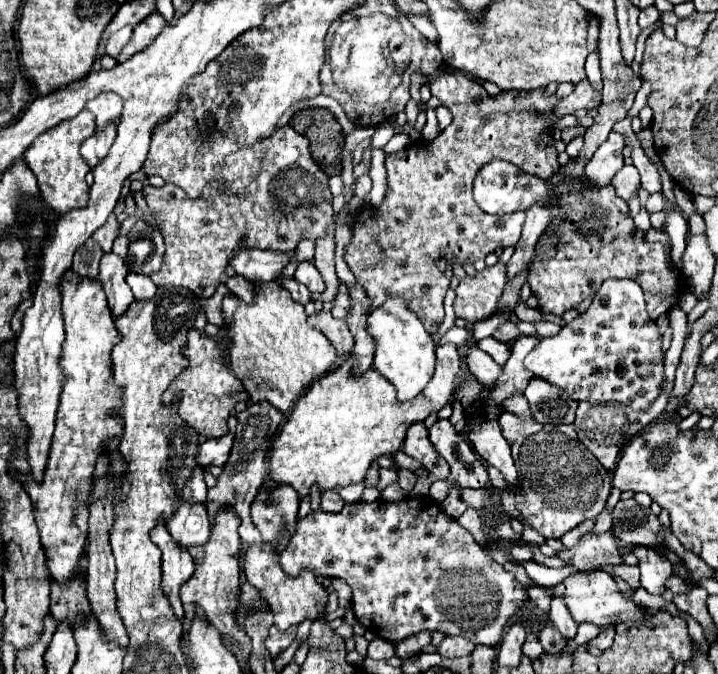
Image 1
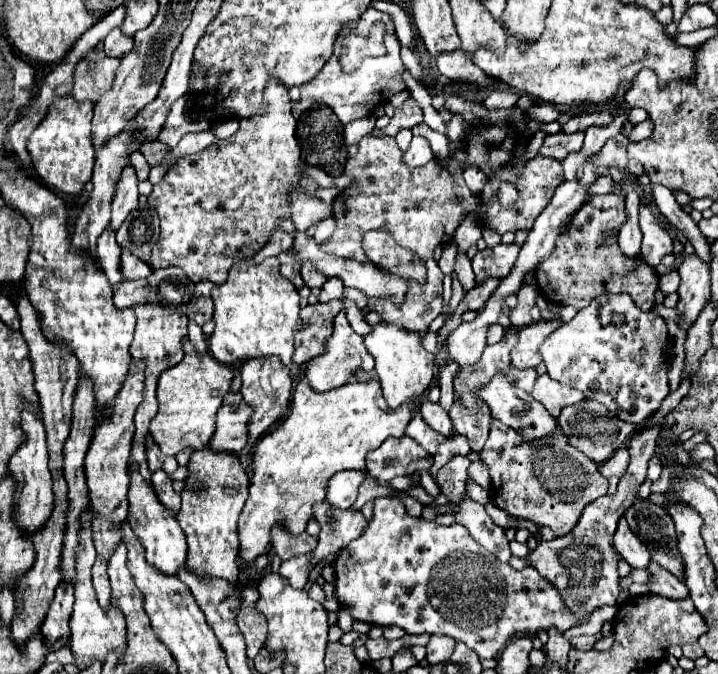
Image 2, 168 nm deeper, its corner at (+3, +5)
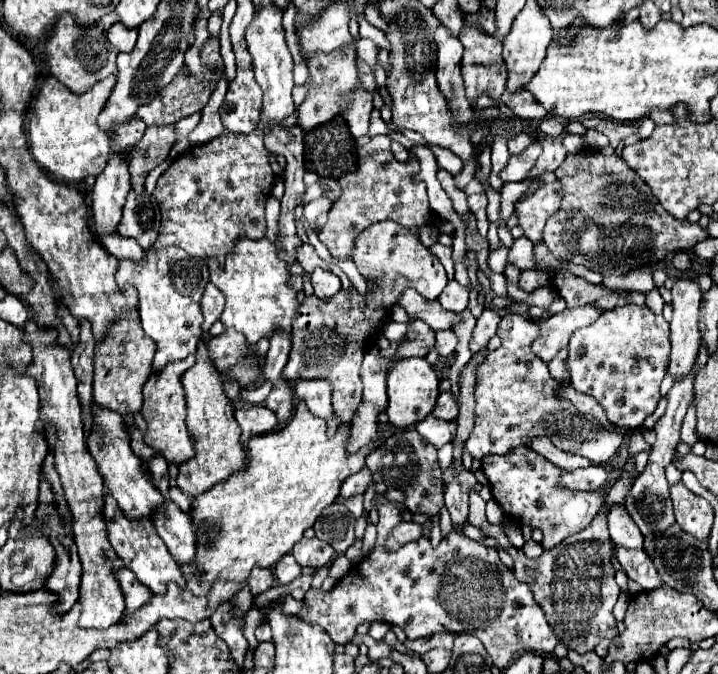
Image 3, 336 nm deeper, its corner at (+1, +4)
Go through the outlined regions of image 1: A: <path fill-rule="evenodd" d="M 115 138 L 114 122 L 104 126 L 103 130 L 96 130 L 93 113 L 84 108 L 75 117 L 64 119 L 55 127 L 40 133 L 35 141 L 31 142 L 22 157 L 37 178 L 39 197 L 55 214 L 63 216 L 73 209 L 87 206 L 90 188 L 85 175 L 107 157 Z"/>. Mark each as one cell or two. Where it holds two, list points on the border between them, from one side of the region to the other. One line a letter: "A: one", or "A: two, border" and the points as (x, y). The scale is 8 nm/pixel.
A: two, border (96, 130), (87, 136), (79, 146), (82, 159), (91, 168)

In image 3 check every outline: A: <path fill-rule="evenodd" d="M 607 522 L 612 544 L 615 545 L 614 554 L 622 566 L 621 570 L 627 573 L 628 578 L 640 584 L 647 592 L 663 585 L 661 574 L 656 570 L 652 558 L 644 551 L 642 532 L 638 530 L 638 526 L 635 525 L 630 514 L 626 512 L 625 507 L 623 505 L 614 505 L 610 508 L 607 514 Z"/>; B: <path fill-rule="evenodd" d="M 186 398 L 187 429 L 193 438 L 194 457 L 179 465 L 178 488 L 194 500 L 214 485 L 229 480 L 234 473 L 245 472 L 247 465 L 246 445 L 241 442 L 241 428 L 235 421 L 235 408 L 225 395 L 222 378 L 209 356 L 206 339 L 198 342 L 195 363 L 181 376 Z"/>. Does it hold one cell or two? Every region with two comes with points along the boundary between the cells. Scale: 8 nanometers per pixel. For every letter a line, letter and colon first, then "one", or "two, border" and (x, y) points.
A: two, border (615, 547), (629, 548), (642, 548)
B: one

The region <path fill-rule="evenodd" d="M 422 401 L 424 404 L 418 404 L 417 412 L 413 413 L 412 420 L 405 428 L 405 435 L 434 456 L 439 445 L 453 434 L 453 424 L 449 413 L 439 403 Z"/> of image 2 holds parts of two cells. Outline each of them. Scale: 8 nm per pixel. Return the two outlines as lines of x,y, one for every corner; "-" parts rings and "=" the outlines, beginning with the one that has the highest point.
425,399
422,401
424,404
422,402
418,404
418,411
424,422
445,437
453,434
453,424
449,413
443,410
439,403
433,403
=
418,410
413,413
412,420
408,423
408,427
405,428
405,435
410,436
421,448
424,448
426,452
433,456
436,454
439,445
447,440
447,437
436,432
424,422

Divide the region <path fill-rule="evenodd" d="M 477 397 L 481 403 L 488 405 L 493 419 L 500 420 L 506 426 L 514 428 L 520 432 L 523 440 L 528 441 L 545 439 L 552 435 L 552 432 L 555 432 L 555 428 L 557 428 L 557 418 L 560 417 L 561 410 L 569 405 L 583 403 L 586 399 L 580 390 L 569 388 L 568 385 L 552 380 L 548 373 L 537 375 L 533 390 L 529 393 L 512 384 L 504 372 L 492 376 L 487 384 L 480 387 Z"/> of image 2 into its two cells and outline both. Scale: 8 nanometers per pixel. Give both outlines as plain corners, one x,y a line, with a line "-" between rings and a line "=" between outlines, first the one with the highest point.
504,372
497,373
492,379
480,387
477,397
481,403
486,403
493,419
500,420
510,428
520,432
523,440
533,441
537,439
545,439
552,435
557,428
557,419
550,415
548,410
542,403
532,398
531,393
524,392
521,388
517,388
510,379
504,375
=
548,373
537,375
531,396
542,403
554,419
560,417
561,410
566,406
583,403
586,399
580,390
552,380

